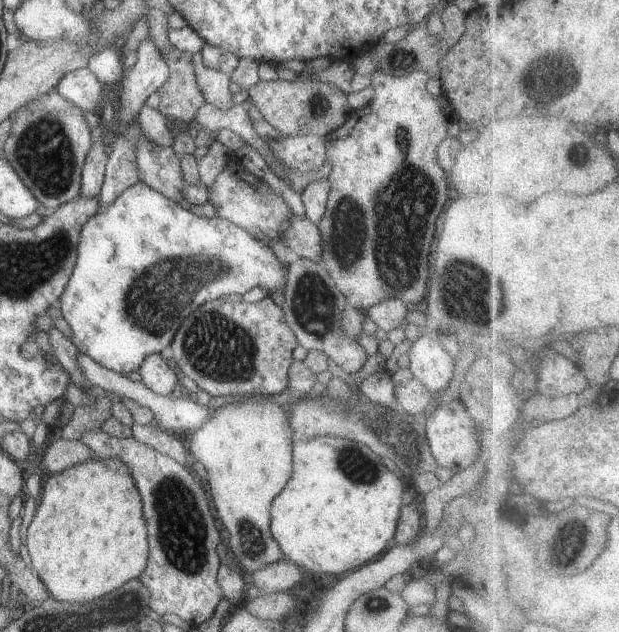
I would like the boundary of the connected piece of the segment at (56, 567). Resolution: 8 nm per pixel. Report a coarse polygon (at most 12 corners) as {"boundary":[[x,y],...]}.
{"boundary":[[125,463],[44,476],[25,542],[51,597],[93,603],[150,553]]}

